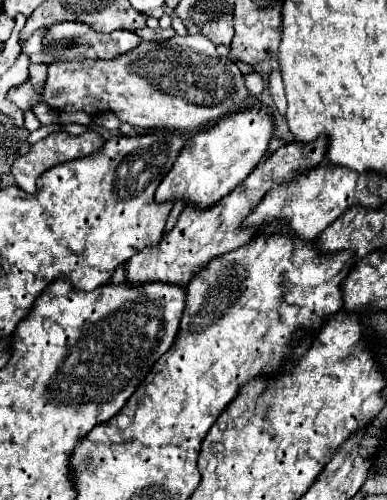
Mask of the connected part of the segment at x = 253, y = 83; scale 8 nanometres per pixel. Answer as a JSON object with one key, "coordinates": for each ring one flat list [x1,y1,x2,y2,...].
{"coordinates":[[256,72,244,75,244,80,252,96,259,96,265,88,265,81]]}

